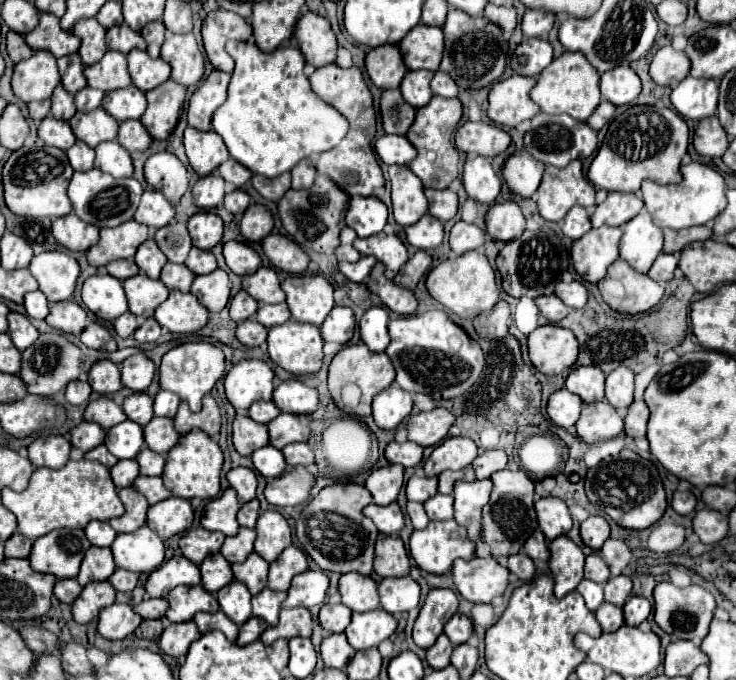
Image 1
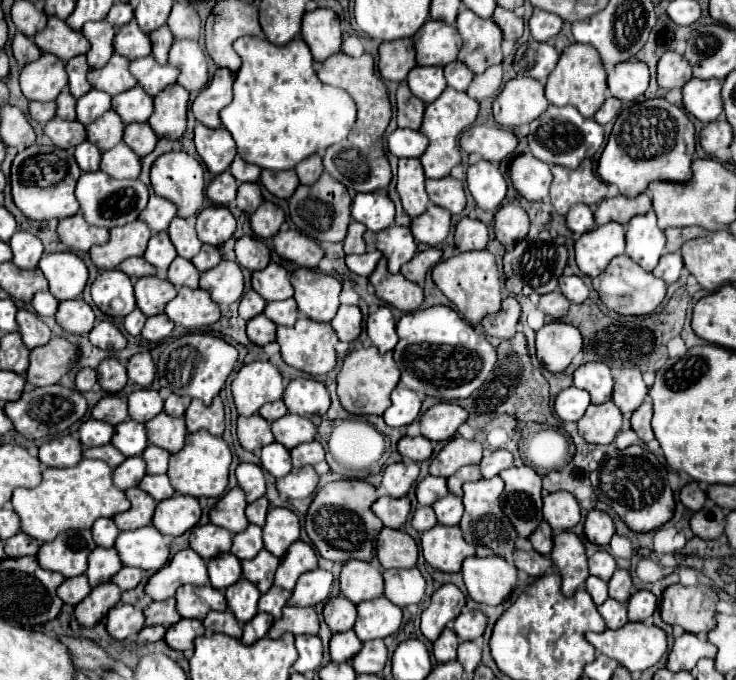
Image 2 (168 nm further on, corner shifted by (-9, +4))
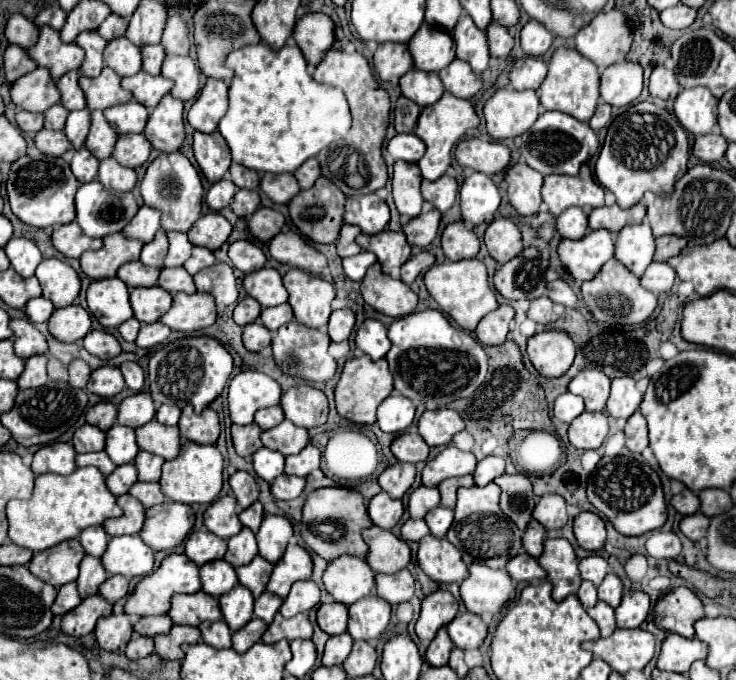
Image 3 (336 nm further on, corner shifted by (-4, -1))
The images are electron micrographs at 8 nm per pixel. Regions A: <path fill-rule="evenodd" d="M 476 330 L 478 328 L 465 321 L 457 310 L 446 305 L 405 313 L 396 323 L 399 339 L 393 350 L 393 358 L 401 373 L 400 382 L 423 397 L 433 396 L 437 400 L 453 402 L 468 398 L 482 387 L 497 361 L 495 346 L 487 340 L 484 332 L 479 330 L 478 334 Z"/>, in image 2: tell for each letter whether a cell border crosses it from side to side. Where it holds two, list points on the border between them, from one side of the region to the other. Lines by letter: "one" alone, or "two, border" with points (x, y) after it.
A: one

